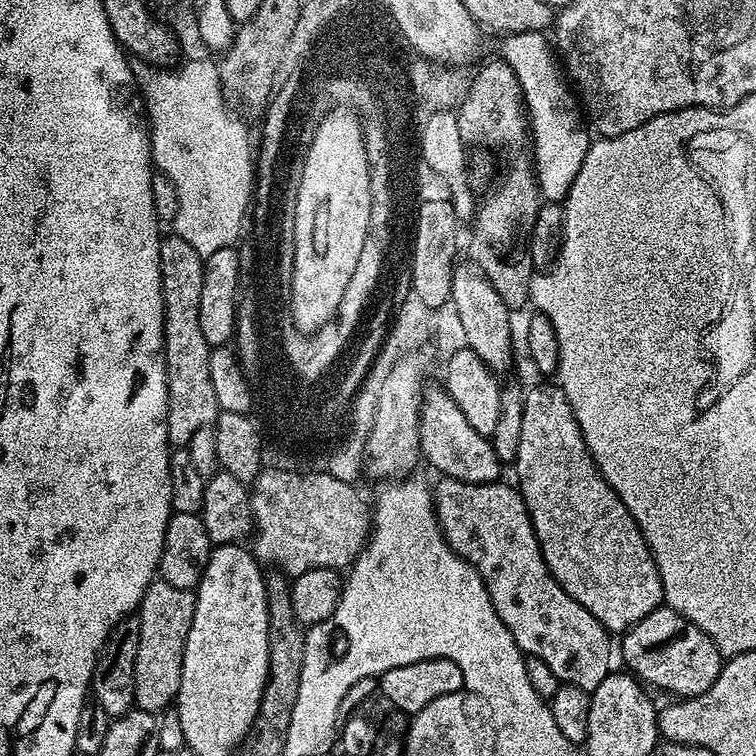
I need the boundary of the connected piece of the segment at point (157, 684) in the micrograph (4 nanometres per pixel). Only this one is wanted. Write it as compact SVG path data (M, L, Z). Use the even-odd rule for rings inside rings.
M159 578L152 581L138 609L140 633L138 658L134 662L135 707L153 714L173 707L182 682L182 662L186 654L186 638L194 622L196 593L191 588L170 586Z

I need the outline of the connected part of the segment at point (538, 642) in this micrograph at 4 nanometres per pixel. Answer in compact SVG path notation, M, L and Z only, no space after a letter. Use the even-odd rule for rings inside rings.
M440 478L437 479L437 481L437 484L434 484L434 503L436 506L436 520L440 524L441 530L444 531L444 541L446 541L463 560L467 560L468 563L476 569L476 572L480 575L482 582L486 586L486 590L490 594L490 602L494 606L498 618L502 618L506 630L510 630L510 634L521 652L524 653L525 657L533 656L542 662L546 662L546 666L550 666L550 670L554 670L554 674L563 683L573 684L582 690L586 690L588 693L592 693L610 674L610 669L613 667L613 665L611 666L612 656L614 660L614 644L608 641L608 639L610 639L610 633L608 629L600 625L598 618L594 618L594 614L590 614L590 610L586 610L586 606L574 602L574 598L570 598L570 594L566 594L566 590L562 590L560 583L550 574L550 570L542 558L542 550L538 546L538 538L534 534L532 519L526 510L526 502L521 498L519 491L517 491L511 483L508 485L504 484L505 482L467 484L461 480L449 480L447 478Z

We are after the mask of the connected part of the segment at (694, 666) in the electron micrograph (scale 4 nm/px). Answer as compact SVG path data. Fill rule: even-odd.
M667 606L646 614L646 618L623 633L621 640L624 641L618 644L618 656L624 659L623 667L645 685L673 692L676 698L701 696L710 690L722 667L722 654L711 638L698 630L694 622Z

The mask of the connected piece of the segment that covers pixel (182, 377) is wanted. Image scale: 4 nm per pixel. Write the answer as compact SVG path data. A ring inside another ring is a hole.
M175 234L165 235L160 242L160 273L164 303L164 365L168 375L168 442L173 449L191 442L196 430L215 425L221 409L210 382L210 349L202 338L198 322L198 302L202 302L202 278L205 257Z

